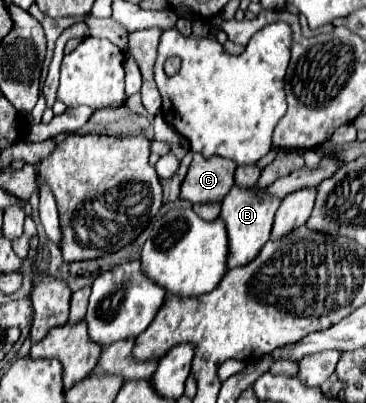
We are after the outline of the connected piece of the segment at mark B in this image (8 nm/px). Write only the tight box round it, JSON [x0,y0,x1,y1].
[220,188,280,268]

